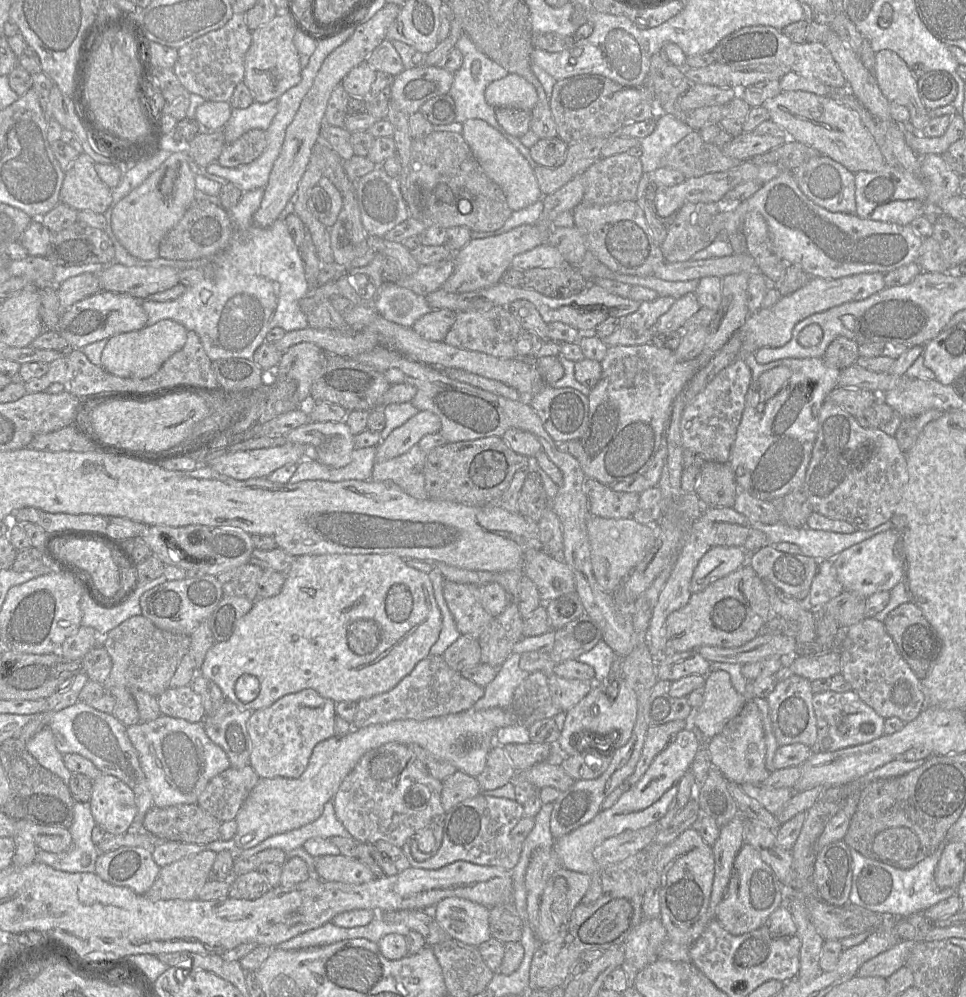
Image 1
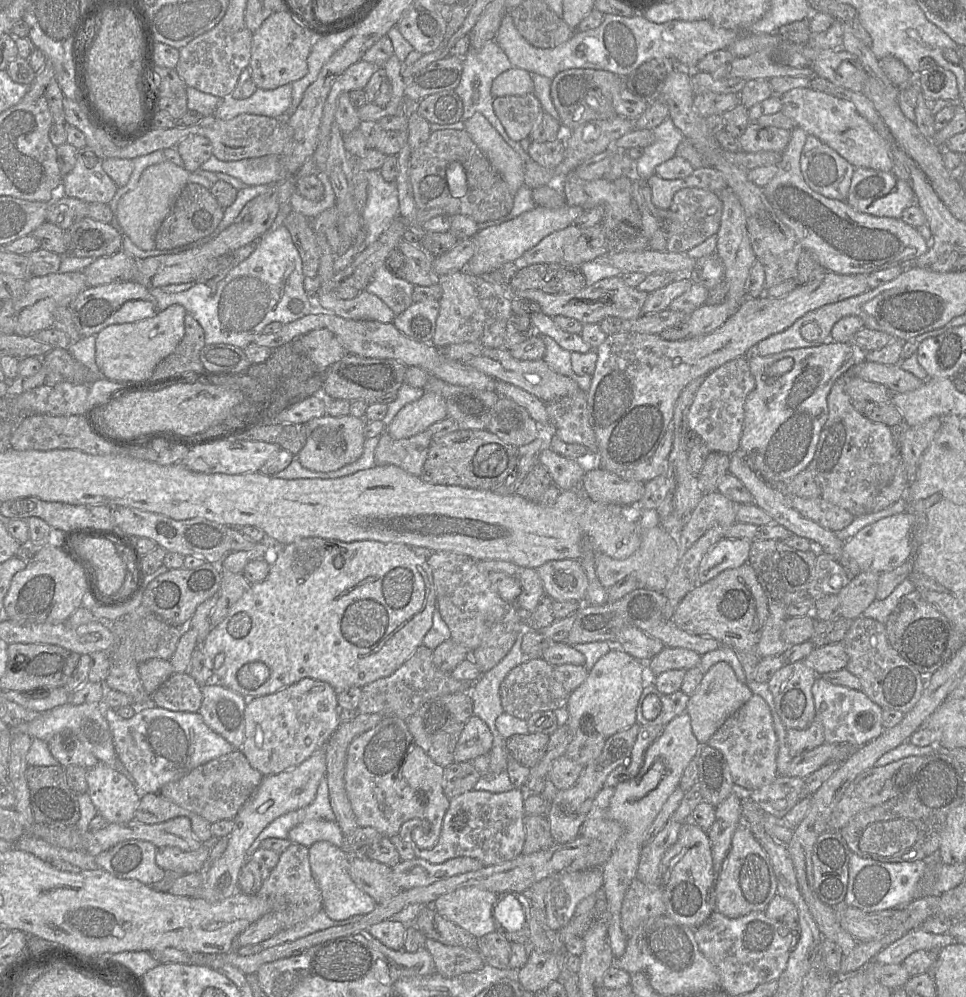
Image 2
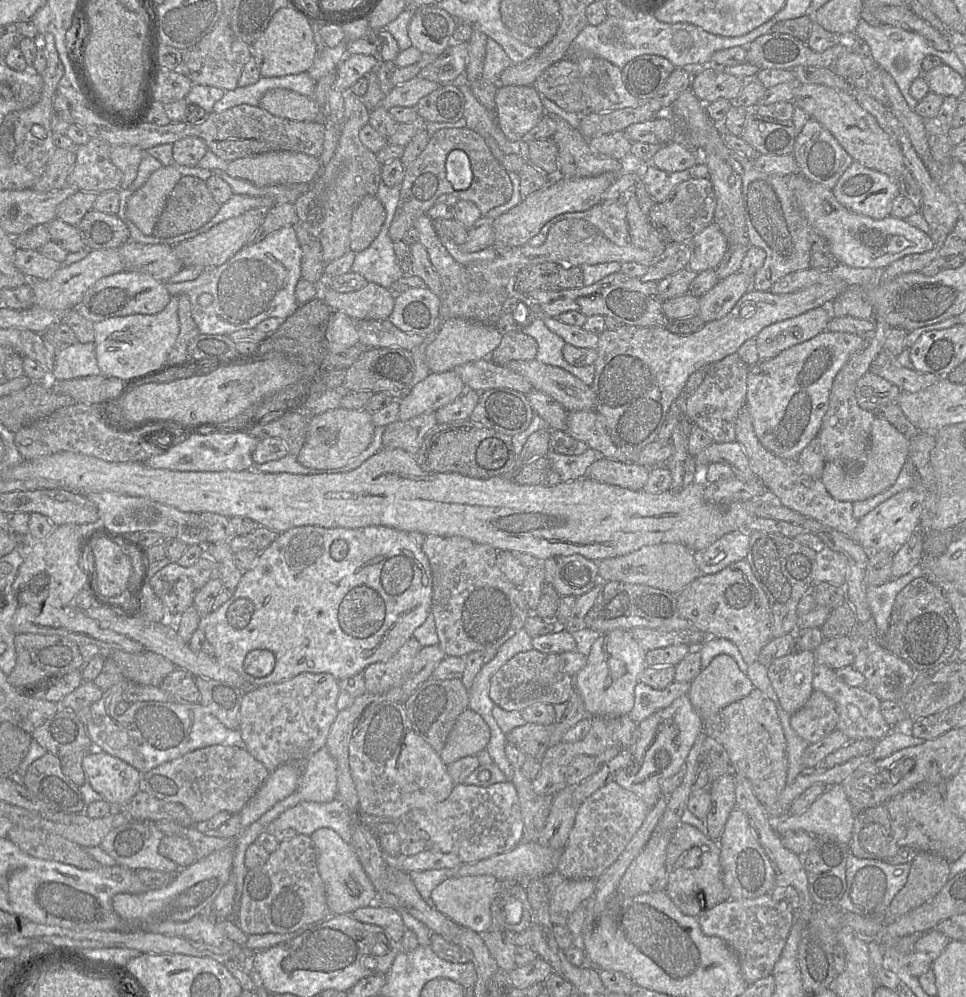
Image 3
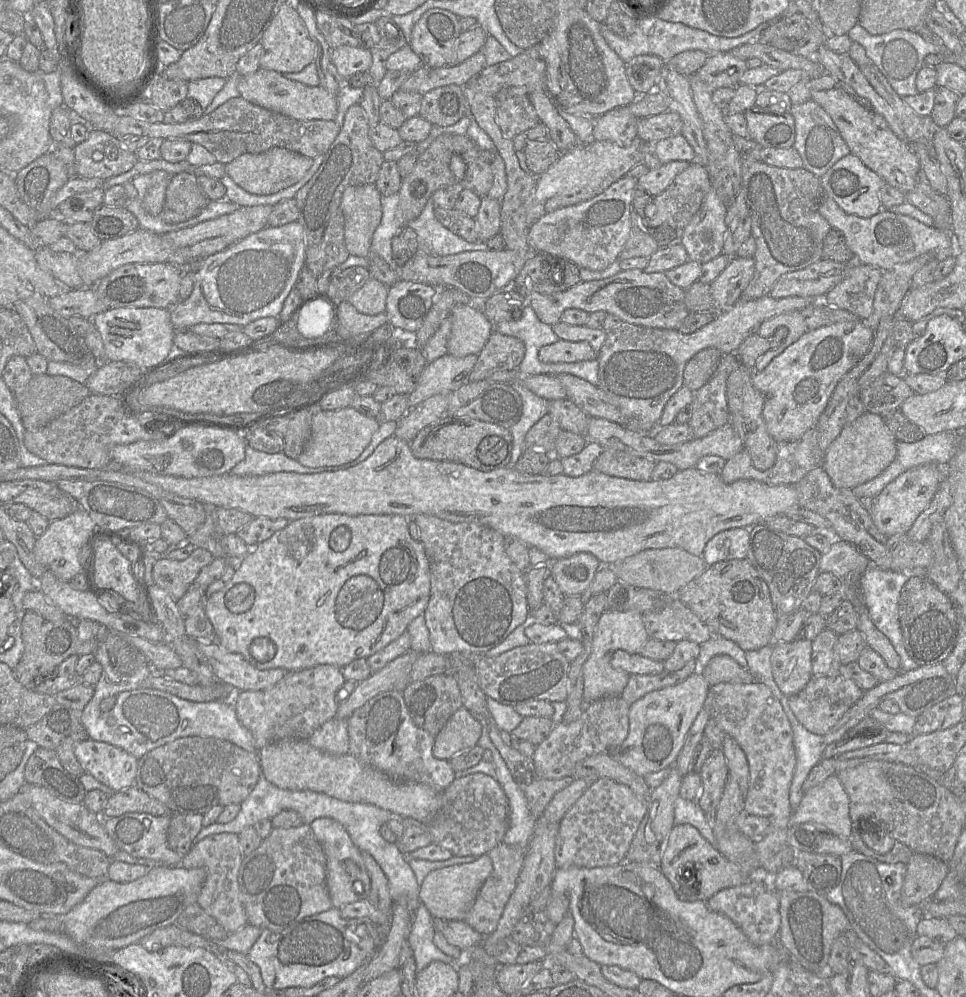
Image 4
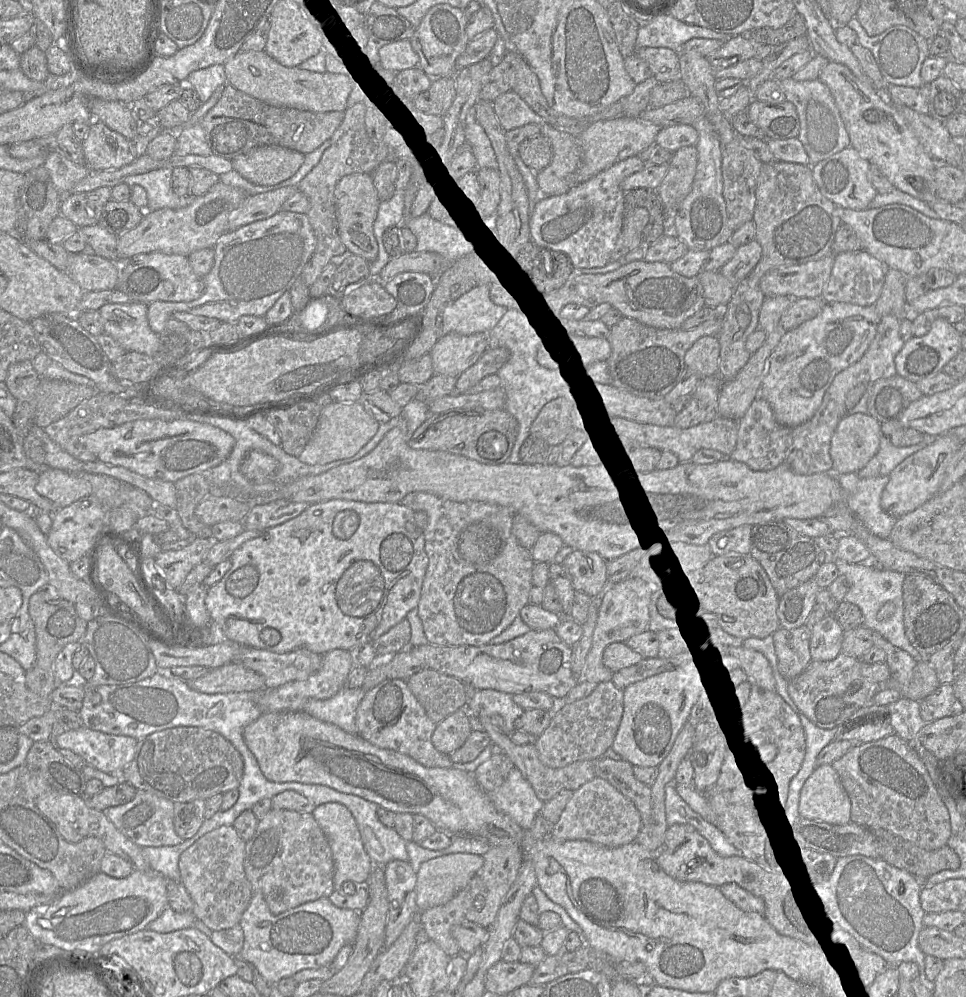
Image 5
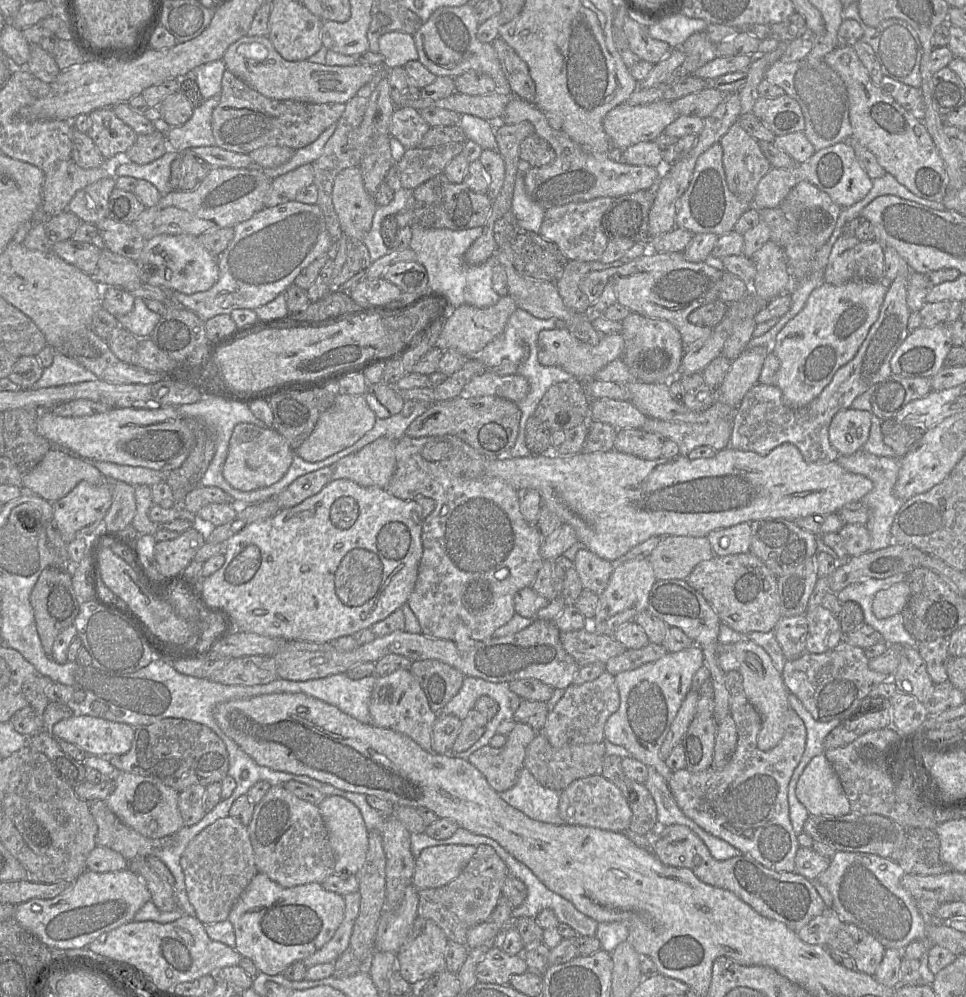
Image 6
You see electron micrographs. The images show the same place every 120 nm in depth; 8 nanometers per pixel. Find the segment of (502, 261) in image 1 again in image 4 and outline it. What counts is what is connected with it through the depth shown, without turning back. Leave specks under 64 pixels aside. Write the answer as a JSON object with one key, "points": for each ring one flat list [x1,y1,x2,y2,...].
{"points":[[638,138,629,147,620,147,610,141,580,143,561,153,557,161,541,176,537,177,536,190,527,210,526,221,531,227,545,214,590,200,611,184,627,175,632,167,642,162,641,145]]}

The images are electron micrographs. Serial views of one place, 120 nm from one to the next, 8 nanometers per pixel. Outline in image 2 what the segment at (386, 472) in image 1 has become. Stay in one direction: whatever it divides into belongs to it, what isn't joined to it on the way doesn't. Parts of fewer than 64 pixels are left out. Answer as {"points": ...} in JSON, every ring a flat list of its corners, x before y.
{"points":[[428,429,404,439,394,439,384,431,375,449,375,465,395,465,409,474,421,476,431,440]]}

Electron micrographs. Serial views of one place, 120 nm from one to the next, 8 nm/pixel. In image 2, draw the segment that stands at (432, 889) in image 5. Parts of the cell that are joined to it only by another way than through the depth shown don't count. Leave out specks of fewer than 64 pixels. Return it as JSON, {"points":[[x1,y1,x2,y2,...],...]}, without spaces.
{"points":[[478,887,459,888,440,896,432,905,439,915,477,939,496,931,493,906,498,895]]}

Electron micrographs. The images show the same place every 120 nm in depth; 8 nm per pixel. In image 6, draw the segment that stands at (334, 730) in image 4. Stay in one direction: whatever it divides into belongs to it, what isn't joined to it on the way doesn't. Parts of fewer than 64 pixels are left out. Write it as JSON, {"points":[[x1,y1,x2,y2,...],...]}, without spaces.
{"points":[[341,673,307,681,276,679,268,684,261,685,261,689,263,690,257,690,256,692,266,694,304,693,337,707,339,710,361,723,371,724,372,719,369,712,369,702,377,678,378,677,374,674,360,680,352,680,346,675,346,673]]}

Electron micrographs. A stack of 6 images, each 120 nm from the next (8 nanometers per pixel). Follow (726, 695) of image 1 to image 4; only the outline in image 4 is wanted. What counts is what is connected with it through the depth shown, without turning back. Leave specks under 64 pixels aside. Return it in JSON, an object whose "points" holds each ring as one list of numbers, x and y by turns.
{"points":[[728,655,713,657,701,670,701,674,709,686,719,683,751,684,754,676,744,670,733,658]]}

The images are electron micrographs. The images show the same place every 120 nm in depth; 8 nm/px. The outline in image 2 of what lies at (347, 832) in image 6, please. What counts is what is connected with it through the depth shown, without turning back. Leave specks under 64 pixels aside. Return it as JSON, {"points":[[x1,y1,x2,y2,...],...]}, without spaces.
{"points":[[318,841,309,847,309,861,312,876,320,889,322,909,334,921,342,921,354,916,371,913,376,907,370,895,359,889,349,874,350,857,339,847]]}

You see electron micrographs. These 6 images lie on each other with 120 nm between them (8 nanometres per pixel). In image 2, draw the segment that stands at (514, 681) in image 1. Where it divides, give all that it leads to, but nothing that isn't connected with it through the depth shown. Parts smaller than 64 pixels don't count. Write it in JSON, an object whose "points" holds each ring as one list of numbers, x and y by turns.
{"points":[[524,633,518,635,508,654,492,669,483,673,478,681,471,685,473,714,482,719,493,735,493,745,505,748,506,739,497,730,496,719,504,713,500,697,500,685,507,674,517,665,530,660,522,651]]}

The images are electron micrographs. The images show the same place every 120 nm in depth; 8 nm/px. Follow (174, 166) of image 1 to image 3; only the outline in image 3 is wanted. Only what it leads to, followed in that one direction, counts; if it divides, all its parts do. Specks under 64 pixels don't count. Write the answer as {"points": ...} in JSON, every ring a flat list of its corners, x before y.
{"points":[[163,166,150,175,127,201,126,215,142,233,153,235,167,199,182,175,174,166]]}

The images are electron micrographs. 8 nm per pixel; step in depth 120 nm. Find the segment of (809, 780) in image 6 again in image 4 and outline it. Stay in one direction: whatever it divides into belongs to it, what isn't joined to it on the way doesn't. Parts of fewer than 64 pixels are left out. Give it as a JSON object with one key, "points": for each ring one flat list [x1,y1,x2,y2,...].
{"points":[[830,775,821,784,804,793,800,804,791,813,789,827,802,823,817,824,841,838,851,838,854,825,849,813,849,797,837,775]]}

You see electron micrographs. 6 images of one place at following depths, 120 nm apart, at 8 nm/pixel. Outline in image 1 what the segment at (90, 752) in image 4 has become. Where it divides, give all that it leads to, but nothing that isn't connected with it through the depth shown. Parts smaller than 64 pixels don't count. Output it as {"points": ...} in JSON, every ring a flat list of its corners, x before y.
{"points":[[101,774,92,780,89,801,95,824,112,835,133,828,137,807,133,791,115,776]]}

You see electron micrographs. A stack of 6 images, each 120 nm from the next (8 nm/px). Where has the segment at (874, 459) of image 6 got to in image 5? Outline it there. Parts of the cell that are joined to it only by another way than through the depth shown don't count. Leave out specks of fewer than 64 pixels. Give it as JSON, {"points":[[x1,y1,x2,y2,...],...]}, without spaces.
{"points":[[857,473,837,476,844,490,845,505,875,536,888,539,896,518,886,513,880,505,882,492,889,476,860,478]]}

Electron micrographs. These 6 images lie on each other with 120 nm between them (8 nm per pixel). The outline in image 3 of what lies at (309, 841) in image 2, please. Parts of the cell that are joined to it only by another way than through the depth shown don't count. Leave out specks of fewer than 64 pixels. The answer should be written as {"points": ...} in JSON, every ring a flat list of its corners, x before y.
{"points":[[339,800,328,803,301,802,272,821,267,830,294,829,297,834,311,836,319,828,333,829,346,843,351,842,352,826,357,816]]}

